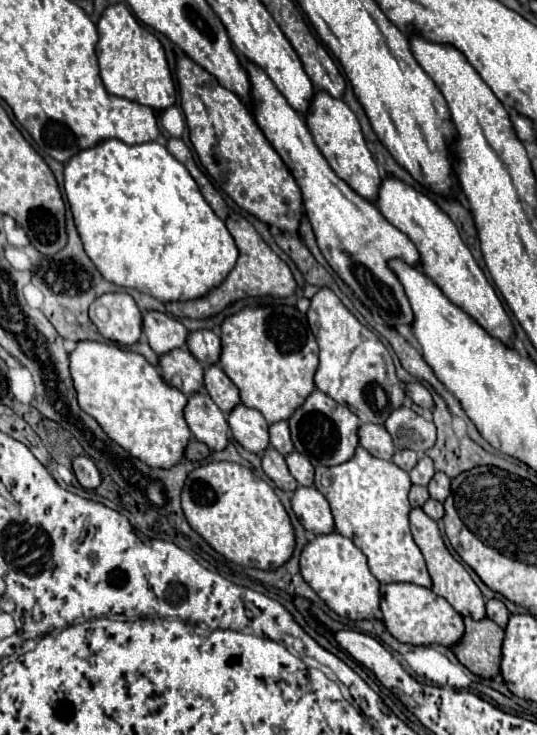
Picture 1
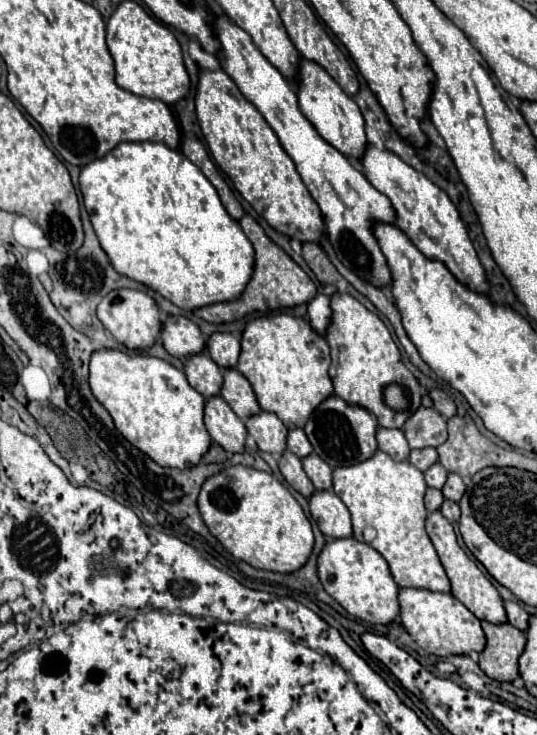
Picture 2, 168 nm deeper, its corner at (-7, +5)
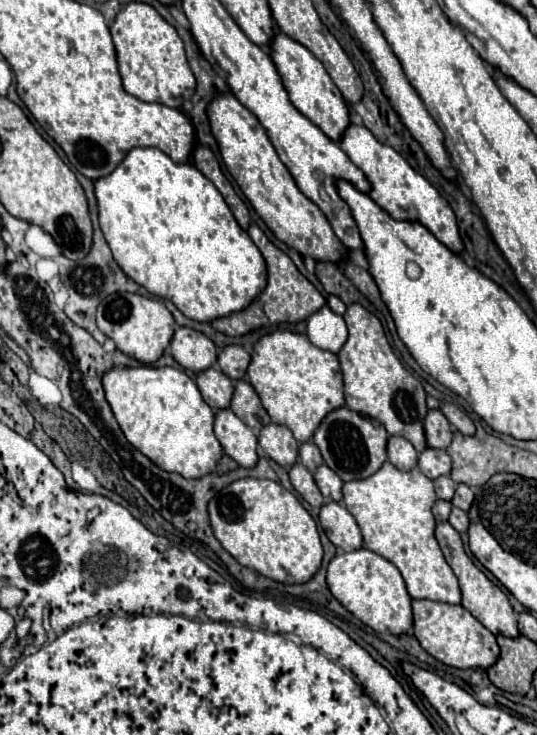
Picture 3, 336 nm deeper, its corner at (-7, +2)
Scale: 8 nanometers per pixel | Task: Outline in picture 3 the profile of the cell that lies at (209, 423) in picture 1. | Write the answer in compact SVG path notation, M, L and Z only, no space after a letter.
M230 408L216 412L214 434L222 444L224 452L240 466L252 468L256 464L258 460L256 434Z

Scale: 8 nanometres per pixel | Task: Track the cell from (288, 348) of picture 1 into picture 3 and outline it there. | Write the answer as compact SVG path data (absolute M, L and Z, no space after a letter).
M274 330L264 334L254 344L248 380L258 392L272 422L288 426L298 442L308 442L322 418L344 406L342 374L336 354L312 346L306 334L290 330Z

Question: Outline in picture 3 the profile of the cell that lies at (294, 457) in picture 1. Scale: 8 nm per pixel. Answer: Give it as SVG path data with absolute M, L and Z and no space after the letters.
M322 464L314 472L314 480L316 480L316 486L320 488L326 502L328 500L334 500L334 502L342 500L342 480L326 464Z

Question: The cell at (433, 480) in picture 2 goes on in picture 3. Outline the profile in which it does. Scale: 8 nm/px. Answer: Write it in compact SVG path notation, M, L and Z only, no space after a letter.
M440 476L440 478L434 480L436 496L442 498L442 500L452 500L452 496L454 496L454 488L456 488L456 482L454 482L450 476Z

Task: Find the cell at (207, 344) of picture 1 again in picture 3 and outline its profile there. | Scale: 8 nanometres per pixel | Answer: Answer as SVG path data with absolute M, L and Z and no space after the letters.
M236 344L224 346L218 352L218 366L230 380L242 380L246 378L246 368L250 364L250 354Z

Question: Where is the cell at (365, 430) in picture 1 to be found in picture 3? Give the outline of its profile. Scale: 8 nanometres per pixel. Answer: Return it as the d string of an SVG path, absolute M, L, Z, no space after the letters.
M390 436L388 438L388 460L400 470L410 470L418 462L418 452L406 438Z

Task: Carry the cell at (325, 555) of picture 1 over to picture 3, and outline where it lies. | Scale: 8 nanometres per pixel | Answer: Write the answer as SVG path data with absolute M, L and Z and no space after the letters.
M358 548L354 552L338 552L328 564L326 582L332 596L358 620L376 632L404 634L412 626L410 596L406 592L400 570L368 548Z

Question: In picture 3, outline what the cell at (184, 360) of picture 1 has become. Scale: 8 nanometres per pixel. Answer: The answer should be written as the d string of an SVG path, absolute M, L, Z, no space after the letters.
M208 368L208 370L198 372L196 374L196 386L198 386L204 402L210 408L220 410L220 408L228 408L230 406L230 398L232 398L232 392L234 392L234 384L220 370Z

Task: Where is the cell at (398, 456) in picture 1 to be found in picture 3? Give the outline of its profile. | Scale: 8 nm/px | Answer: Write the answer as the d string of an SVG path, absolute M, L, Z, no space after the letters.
M426 448L418 456L418 470L424 476L428 476L430 480L434 480L434 478L438 478L442 474L450 474L450 466L452 466L452 460L444 450Z

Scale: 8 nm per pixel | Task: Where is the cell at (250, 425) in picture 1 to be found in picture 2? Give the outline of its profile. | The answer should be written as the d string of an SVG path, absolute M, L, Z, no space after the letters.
M262 411L260 415L254 415L252 419L246 421L246 429L254 437L260 451L280 455L286 451L288 429L274 413Z

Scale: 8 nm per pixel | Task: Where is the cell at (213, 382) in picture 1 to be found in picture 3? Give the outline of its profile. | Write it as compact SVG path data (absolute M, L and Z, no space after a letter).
M246 380L236 382L230 408L246 426L254 428L254 432L258 432L260 428L270 424L268 412L262 408L258 394L250 386L250 382L246 382Z

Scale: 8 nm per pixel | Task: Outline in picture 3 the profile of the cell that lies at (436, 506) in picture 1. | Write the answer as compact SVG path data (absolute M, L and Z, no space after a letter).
M452 508L452 512L450 512L450 516L448 516L448 522L452 524L452 528L454 530L458 530L458 532L466 532L468 530L468 516L466 516L466 512L462 512L460 508Z

